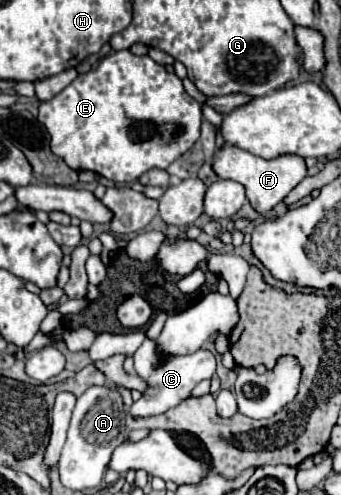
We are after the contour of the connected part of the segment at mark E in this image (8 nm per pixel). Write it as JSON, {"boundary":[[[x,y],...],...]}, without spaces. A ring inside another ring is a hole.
{"boundary":[[[125,49],[107,55],[97,69],[79,75],[51,101],[41,103],[37,119],[51,135],[51,151],[71,169],[87,169],[117,183],[131,183],[151,167],[167,169],[179,155],[189,151],[199,139],[203,115],[201,105],[185,93],[175,73],[167,73],[165,67],[155,63],[149,55],[137,57]]]}

